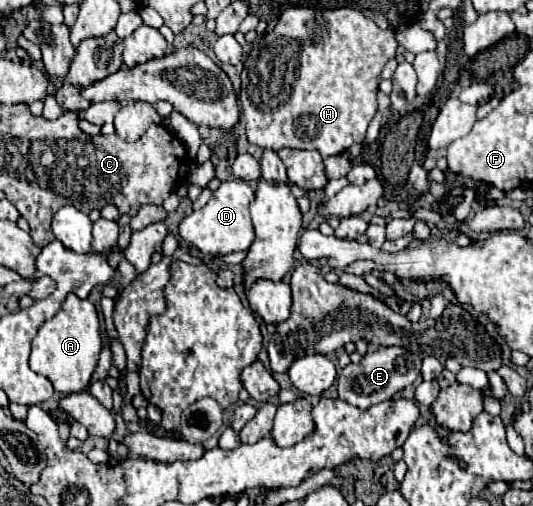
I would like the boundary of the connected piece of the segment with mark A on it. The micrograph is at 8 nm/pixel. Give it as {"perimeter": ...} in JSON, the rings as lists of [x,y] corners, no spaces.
{"perimeter":[[[68,294],[60,312],[52,320],[46,320],[44,326],[38,330],[32,342],[30,368],[46,376],[52,382],[54,390],[60,394],[82,392],[90,384],[90,378],[98,364],[100,350],[102,350],[102,336],[96,306],[90,300],[78,298],[76,294]]]}

